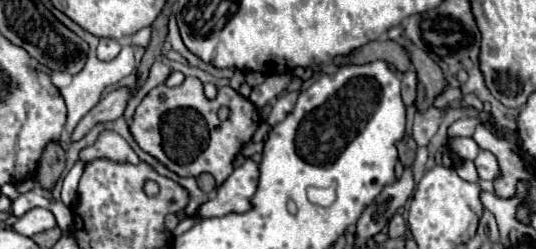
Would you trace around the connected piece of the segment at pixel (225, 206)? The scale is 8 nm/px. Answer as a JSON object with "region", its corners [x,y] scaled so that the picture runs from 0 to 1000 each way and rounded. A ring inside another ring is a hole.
{"region":[[[457,631],[457,655],[442,671],[427,719],[409,751],[382,823],[371,831],[375,871],[416,871],[427,855],[457,855],[468,839],[468,799],[483,735],[483,663]]]}

